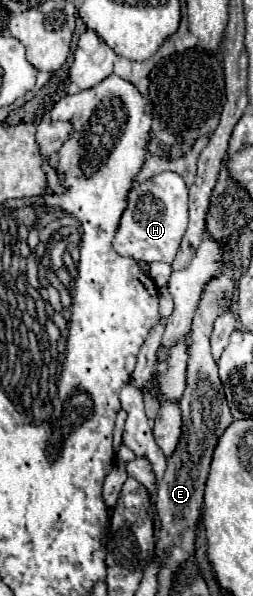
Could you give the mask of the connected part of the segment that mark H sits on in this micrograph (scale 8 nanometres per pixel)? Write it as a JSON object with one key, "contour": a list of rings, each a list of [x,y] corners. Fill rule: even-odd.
{"contour":[[[164,171],[132,187],[128,195],[128,207],[120,219],[112,247],[118,255],[132,257],[136,261],[172,263],[180,247],[182,235],[186,231],[186,225],[188,225],[188,187],[180,175]]]}

